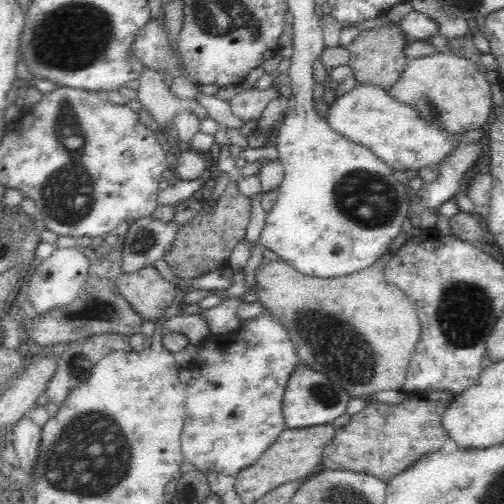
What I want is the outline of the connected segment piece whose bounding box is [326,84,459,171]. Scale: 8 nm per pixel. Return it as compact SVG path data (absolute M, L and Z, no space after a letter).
M356 84L337 98L327 115L329 127L346 139L368 147L390 168L406 171L439 165L458 146L456 132L448 132L419 115L414 107L398 102L378 85Z

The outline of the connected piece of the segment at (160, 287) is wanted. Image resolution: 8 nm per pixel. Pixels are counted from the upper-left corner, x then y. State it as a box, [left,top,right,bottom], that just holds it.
[117,266,176,323]

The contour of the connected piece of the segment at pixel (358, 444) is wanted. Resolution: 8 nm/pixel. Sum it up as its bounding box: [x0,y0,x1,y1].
[320,391,453,483]

